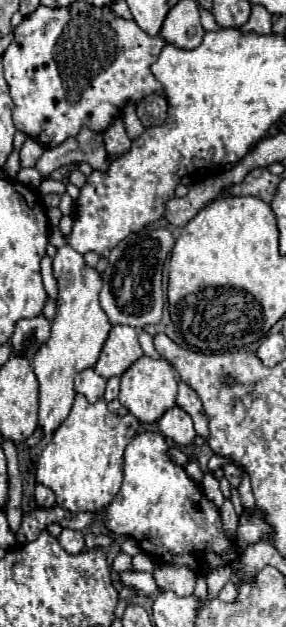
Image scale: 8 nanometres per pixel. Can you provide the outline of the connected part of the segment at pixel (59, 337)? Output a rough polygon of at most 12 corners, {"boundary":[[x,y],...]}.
{"boundary":[[64,245],[54,257],[58,315],[34,355],[38,425],[54,433],[74,377],[112,329],[102,275]]}

